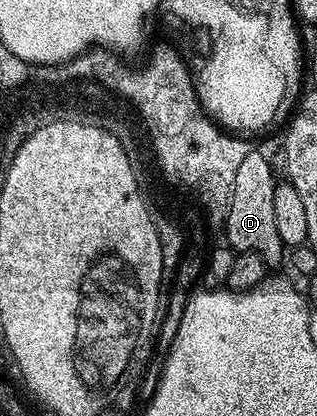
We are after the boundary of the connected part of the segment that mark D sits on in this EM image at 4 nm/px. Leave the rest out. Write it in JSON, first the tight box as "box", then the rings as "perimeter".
{"box":[224,149,284,268],"perimeter":[[[250,149],[248,157],[241,162],[240,169],[236,172],[232,204],[228,208],[228,216],[224,223],[227,238],[225,241],[231,250],[259,254],[270,268],[274,268],[274,265],[284,258],[284,247],[280,240],[280,232],[276,232],[276,216],[272,209],[275,185],[276,172],[270,167],[267,155],[261,149]]]}

